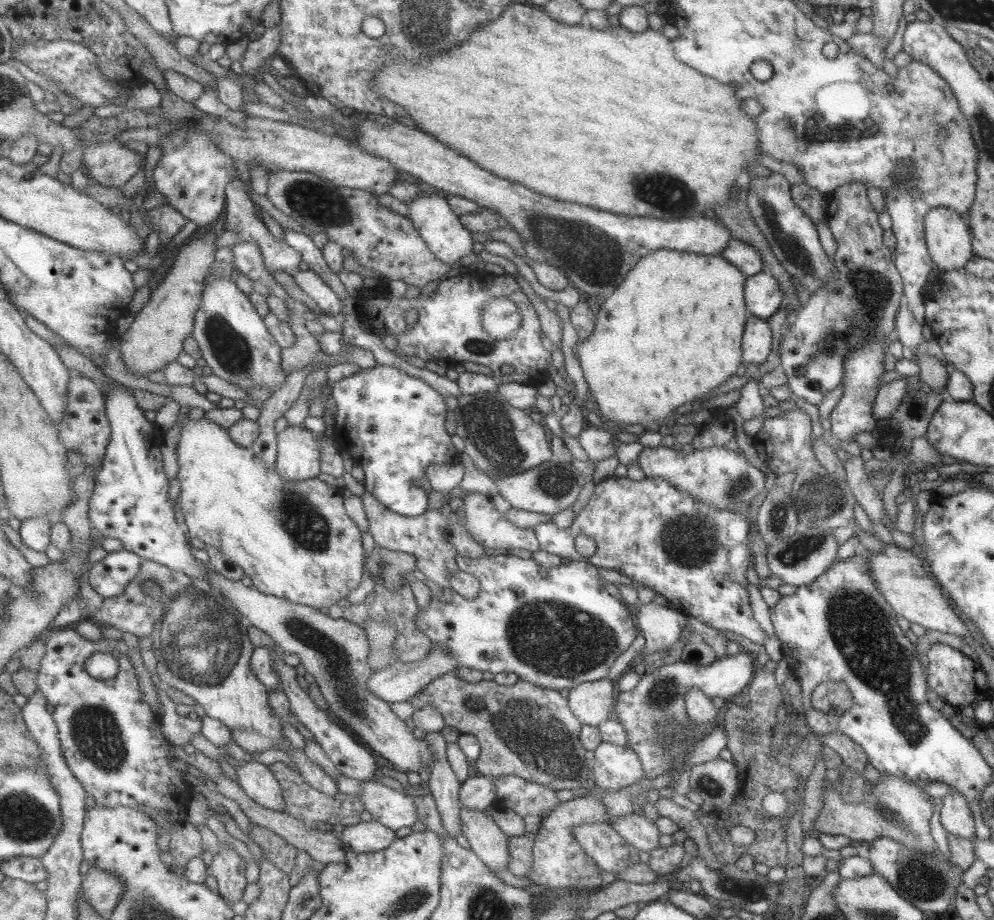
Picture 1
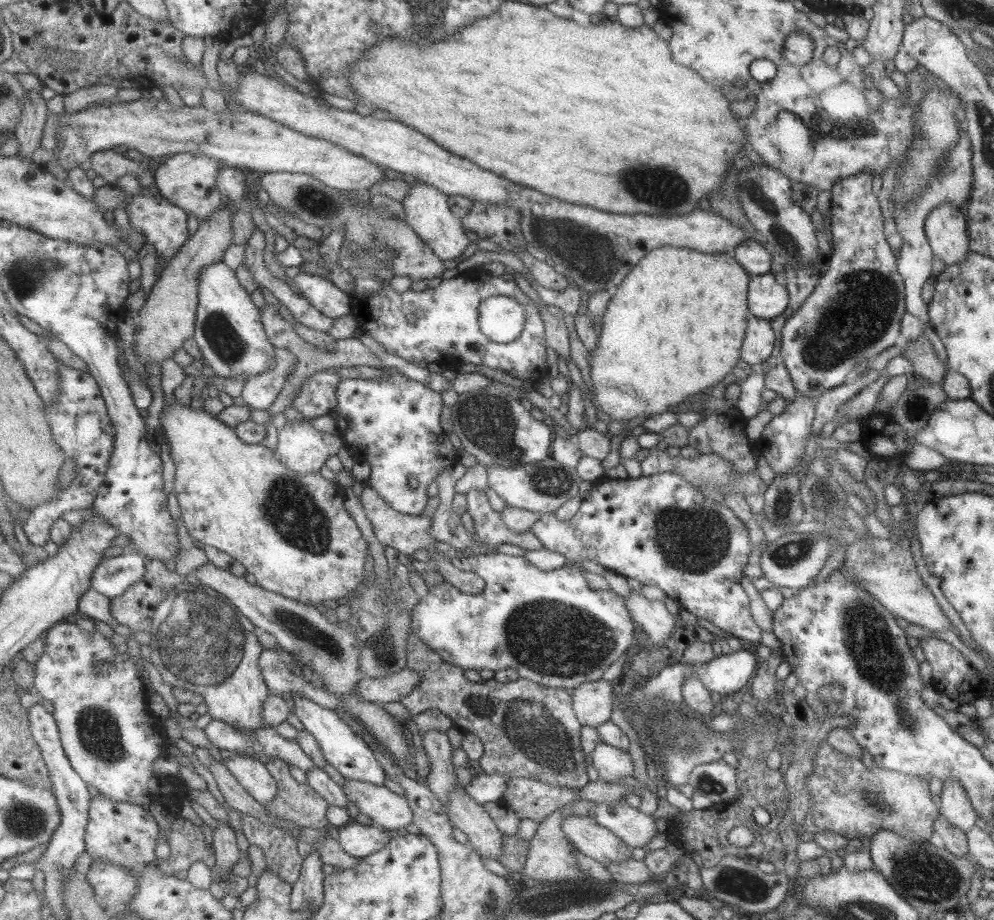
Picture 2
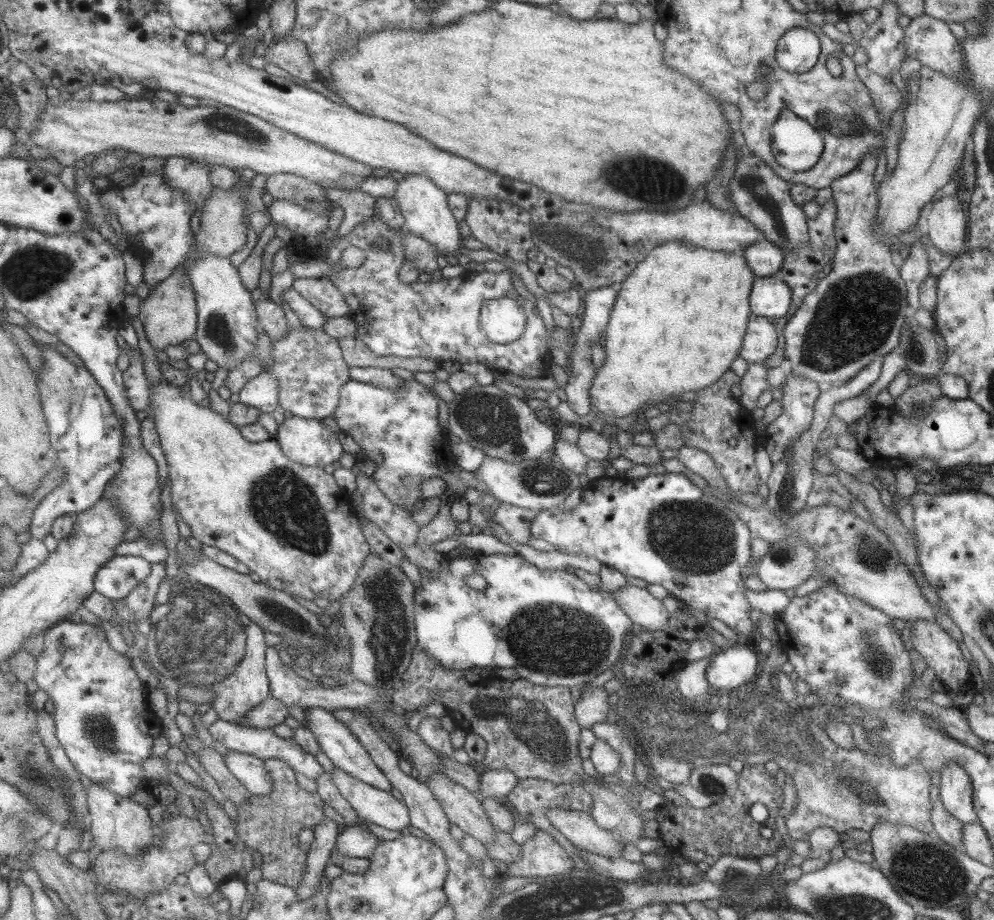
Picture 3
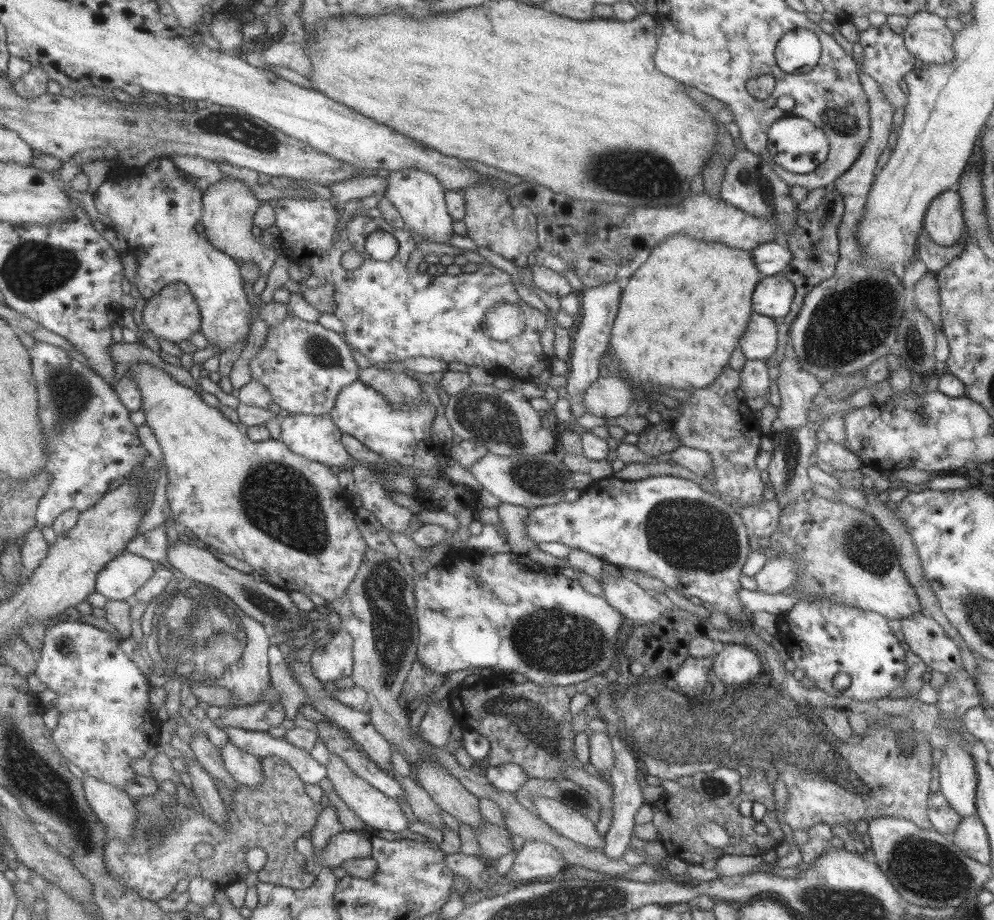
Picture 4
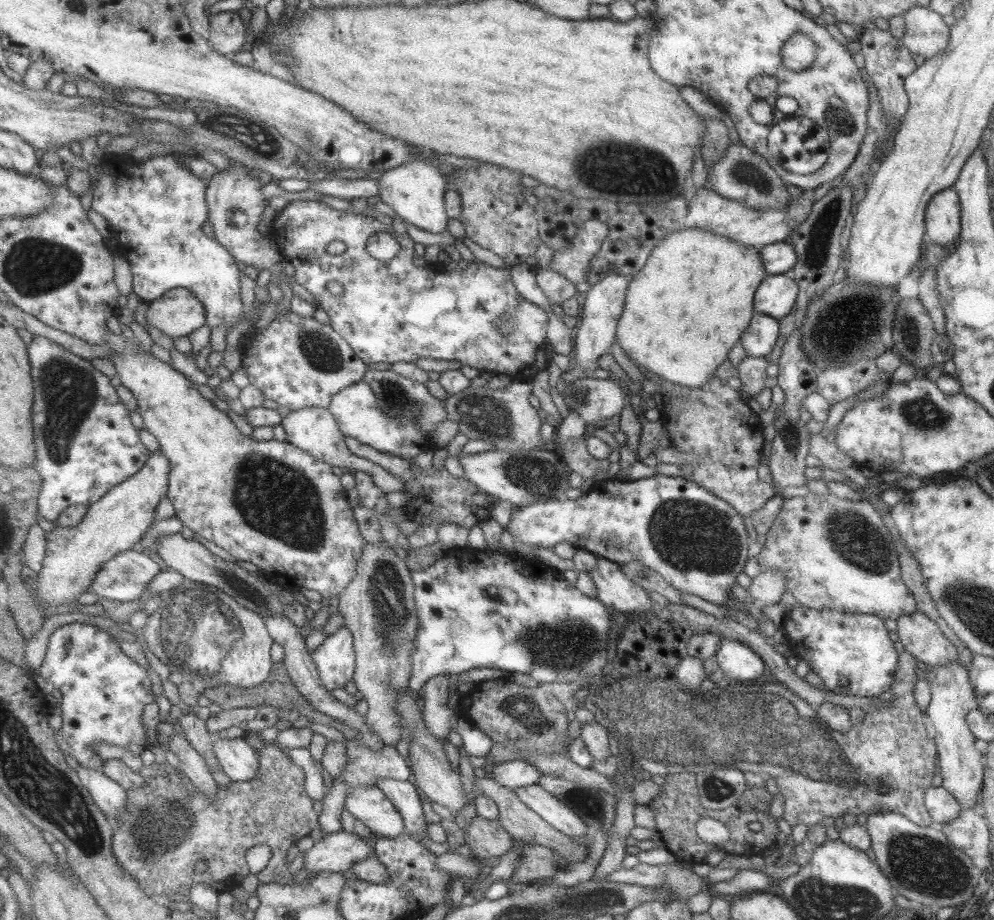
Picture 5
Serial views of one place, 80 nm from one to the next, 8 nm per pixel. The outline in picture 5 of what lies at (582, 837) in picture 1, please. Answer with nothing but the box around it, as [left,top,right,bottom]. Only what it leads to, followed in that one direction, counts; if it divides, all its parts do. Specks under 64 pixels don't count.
[513,784,589,842]

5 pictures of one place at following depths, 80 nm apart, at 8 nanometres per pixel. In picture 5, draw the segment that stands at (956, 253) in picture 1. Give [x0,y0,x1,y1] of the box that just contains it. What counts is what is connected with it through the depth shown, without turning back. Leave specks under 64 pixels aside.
[925,187,960,246]

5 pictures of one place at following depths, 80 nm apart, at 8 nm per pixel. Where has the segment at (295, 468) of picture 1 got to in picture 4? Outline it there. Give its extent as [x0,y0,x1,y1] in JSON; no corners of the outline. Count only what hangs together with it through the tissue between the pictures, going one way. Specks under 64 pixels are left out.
[281,414,372,470]

